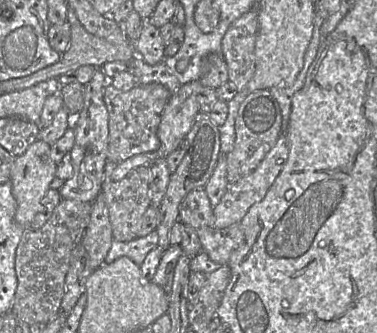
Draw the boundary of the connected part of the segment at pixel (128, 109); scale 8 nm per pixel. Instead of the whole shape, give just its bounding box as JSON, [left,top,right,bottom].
[104,81,172,164]

